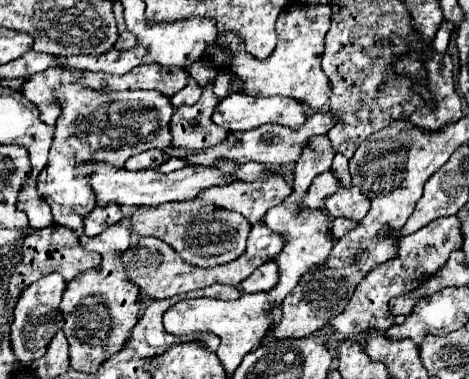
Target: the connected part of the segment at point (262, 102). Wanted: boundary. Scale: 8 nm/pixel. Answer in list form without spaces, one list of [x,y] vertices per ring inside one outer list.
[[[231,93],[227,99],[223,99],[213,113],[213,123],[227,129],[227,131],[249,131],[263,123],[275,123],[285,127],[299,127],[305,121],[303,105],[291,97],[249,97],[245,93]]]

